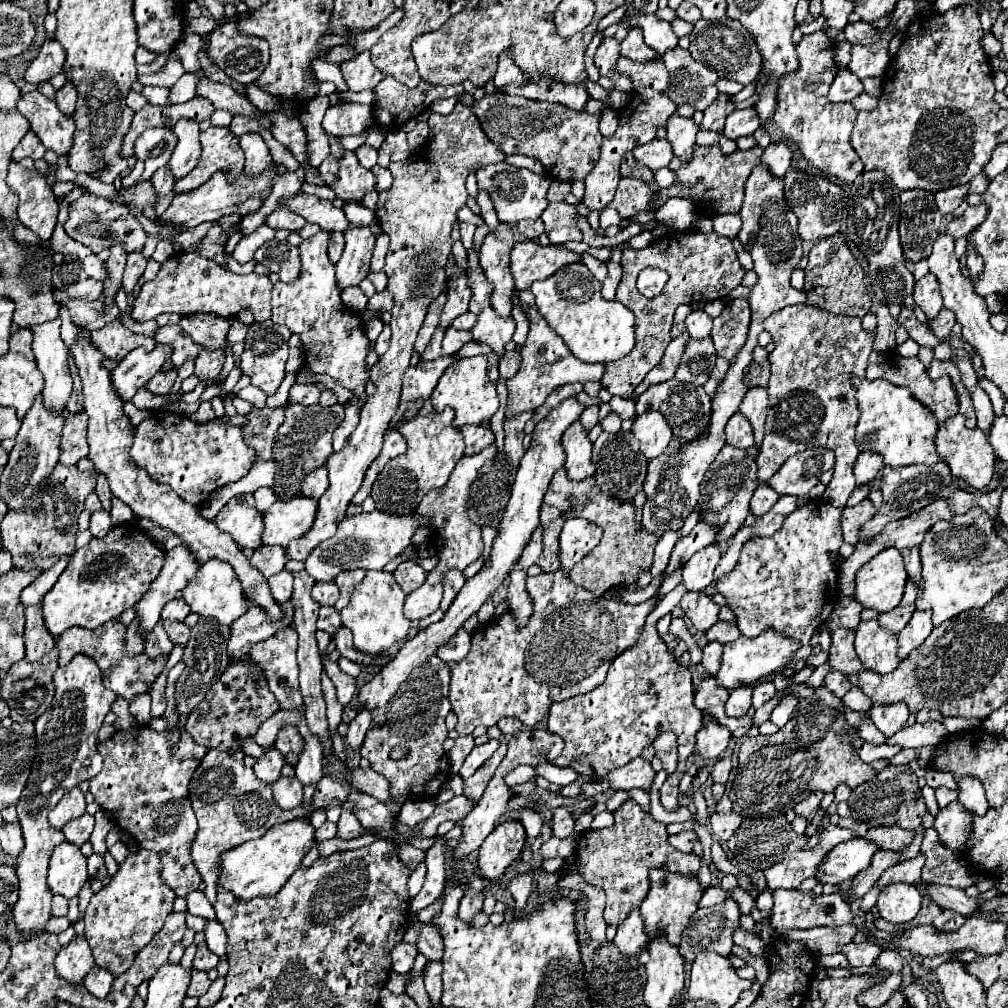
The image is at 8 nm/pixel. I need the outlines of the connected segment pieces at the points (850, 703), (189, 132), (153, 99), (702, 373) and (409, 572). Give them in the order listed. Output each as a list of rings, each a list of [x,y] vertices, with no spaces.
[[[856,686],[842,698],[842,702],[846,708],[852,708],[856,712],[868,712],[872,708],[870,698],[866,698],[866,694],[862,694],[862,690],[858,690]]]
[[[182,120],[172,126],[172,132],[178,136],[178,144],[170,158],[170,168],[174,178],[186,176],[200,160],[200,140],[198,140],[198,124],[190,120]]]
[[[144,86],[144,90],[142,90],[144,98],[154,106],[166,106],[168,92],[170,92],[170,88],[158,88],[158,86]]]
[[[690,338],[686,342],[682,360],[676,368],[676,378],[682,382],[692,382],[702,386],[710,378],[714,362],[716,362],[716,350],[712,338],[702,338],[702,340]]]
[[[404,562],[394,572],[394,578],[400,584],[400,588],[406,594],[410,594],[410,590],[416,590],[418,586],[422,586],[422,582],[426,582],[426,570],[416,562]]]

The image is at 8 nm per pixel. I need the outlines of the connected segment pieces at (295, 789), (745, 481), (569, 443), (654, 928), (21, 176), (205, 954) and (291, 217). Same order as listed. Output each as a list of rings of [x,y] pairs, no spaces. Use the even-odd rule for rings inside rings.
[[[280,776],[276,782],[272,782],[272,792],[274,792],[274,800],[282,810],[292,810],[296,806],[302,804],[302,784],[298,782],[298,778],[290,776],[284,778]]]
[[[726,444],[718,452],[716,460],[710,464],[710,468],[702,480],[702,486],[700,486],[702,498],[698,502],[698,508],[700,508],[704,520],[710,520],[712,524],[720,522],[720,534],[716,540],[718,544],[726,544],[726,540],[732,538],[732,534],[736,534],[736,530],[742,526],[742,522],[750,514],[750,498],[756,488],[758,488],[758,480],[756,480],[754,458],[748,456],[746,450]]]
[[[576,420],[562,436],[562,444],[566,450],[566,470],[574,480],[584,480],[594,474],[592,462],[592,442],[588,440],[588,432],[582,422]]]
[[[650,868],[650,892],[646,896],[646,900],[640,906],[640,914],[644,918],[646,924],[646,932],[654,934],[654,932],[662,932],[666,934],[670,944],[680,944],[682,932],[690,922],[690,916],[698,910],[698,900],[702,898],[704,886],[700,884],[700,880],[694,874],[674,874],[662,868]]]
[[[24,158],[20,162],[12,162],[6,180],[20,198],[20,222],[34,230],[42,240],[50,240],[56,226],[58,200],[46,184],[46,178],[36,170],[34,160]]]
[[[200,942],[200,944],[198,944],[198,952],[196,952],[196,958],[194,958],[194,968],[196,968],[196,970],[210,972],[212,968],[218,966],[218,960],[220,960],[220,958],[208,950],[206,942]]]
[[[278,206],[278,208],[276,208],[276,210],[266,218],[266,224],[268,224],[270,228],[300,230],[300,228],[306,224],[306,220],[304,220],[302,216],[298,216],[298,214],[292,214],[288,208]]]

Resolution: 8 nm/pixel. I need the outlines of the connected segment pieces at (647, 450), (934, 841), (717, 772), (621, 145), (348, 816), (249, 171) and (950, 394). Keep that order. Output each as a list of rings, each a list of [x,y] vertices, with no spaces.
[[[646,412],[634,420],[634,436],[640,440],[640,448],[648,460],[656,458],[672,440],[672,430],[658,412]]]
[[[934,828],[926,829],[924,832],[922,854],[926,856],[926,864],[924,864],[924,870],[922,870],[922,880],[924,882],[928,882],[928,884],[946,884],[946,886],[952,886],[952,888],[968,888],[968,886],[976,884],[976,870],[970,870],[970,866],[966,866],[960,856],[956,856],[950,848],[942,846]]]
[[[720,758],[716,764],[714,764],[714,768],[712,768],[712,772],[710,772],[710,776],[712,776],[712,780],[714,782],[720,782],[720,784],[726,784],[726,780],[728,780],[728,774],[730,774],[730,758]]]
[[[620,58],[618,60],[618,72],[632,78],[632,82],[634,82],[632,94],[636,98],[632,98],[632,102],[622,112],[618,112],[620,114],[618,130],[610,138],[604,138],[600,160],[594,166],[594,170],[588,174],[588,178],[584,180],[584,182],[588,182],[588,186],[586,186],[582,202],[588,210],[598,210],[598,212],[604,210],[614,200],[616,186],[618,186],[618,180],[620,180],[618,170],[620,170],[622,156],[628,150],[634,150],[636,146],[654,140],[656,128],[664,126],[668,122],[670,114],[676,112],[676,104],[666,94],[670,80],[668,80],[668,70],[662,66],[662,60],[654,60],[654,62],[648,62],[648,64],[636,64],[636,62],[630,62],[628,58]]]
[[[342,810],[338,820],[338,838],[352,840],[362,836],[362,824],[358,822],[358,816],[352,814],[352,810]]]
[[[256,134],[240,136],[240,146],[246,154],[246,166],[244,166],[246,176],[256,176],[256,174],[262,174],[264,170],[276,166],[266,142],[256,140]]]
[[[874,350],[870,354],[870,364],[868,364],[868,370],[866,370],[866,378],[870,378],[870,380],[882,378],[882,380],[888,380],[892,384],[910,388],[912,394],[914,394],[914,398],[918,398],[924,406],[928,406],[934,412],[938,424],[942,424],[948,418],[952,418],[954,414],[958,414],[958,394],[956,394],[956,390],[952,386],[952,380],[948,376],[932,380],[926,374],[924,364],[918,358],[902,358],[896,352],[876,352]]]

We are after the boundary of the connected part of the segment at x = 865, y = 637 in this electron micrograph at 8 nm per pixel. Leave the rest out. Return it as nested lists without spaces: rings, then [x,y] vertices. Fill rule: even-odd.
[[[860,622],[856,628],[856,654],[868,670],[888,674],[900,666],[898,638],[878,622]]]

